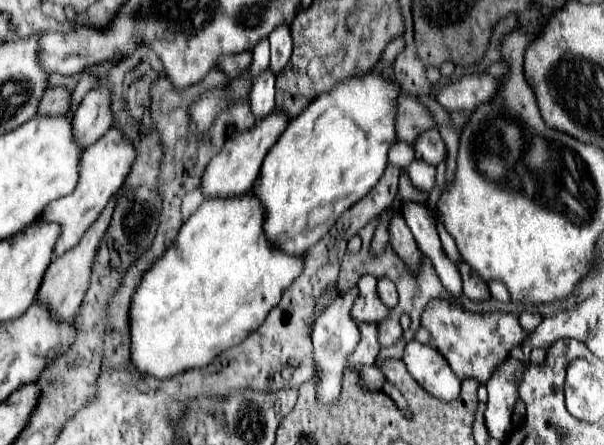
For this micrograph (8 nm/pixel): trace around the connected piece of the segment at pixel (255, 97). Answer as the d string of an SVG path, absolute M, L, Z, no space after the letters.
M268 67L252 81L250 89L250 107L256 119L262 119L274 111L274 95L276 95L276 73L272 73L272 69Z

